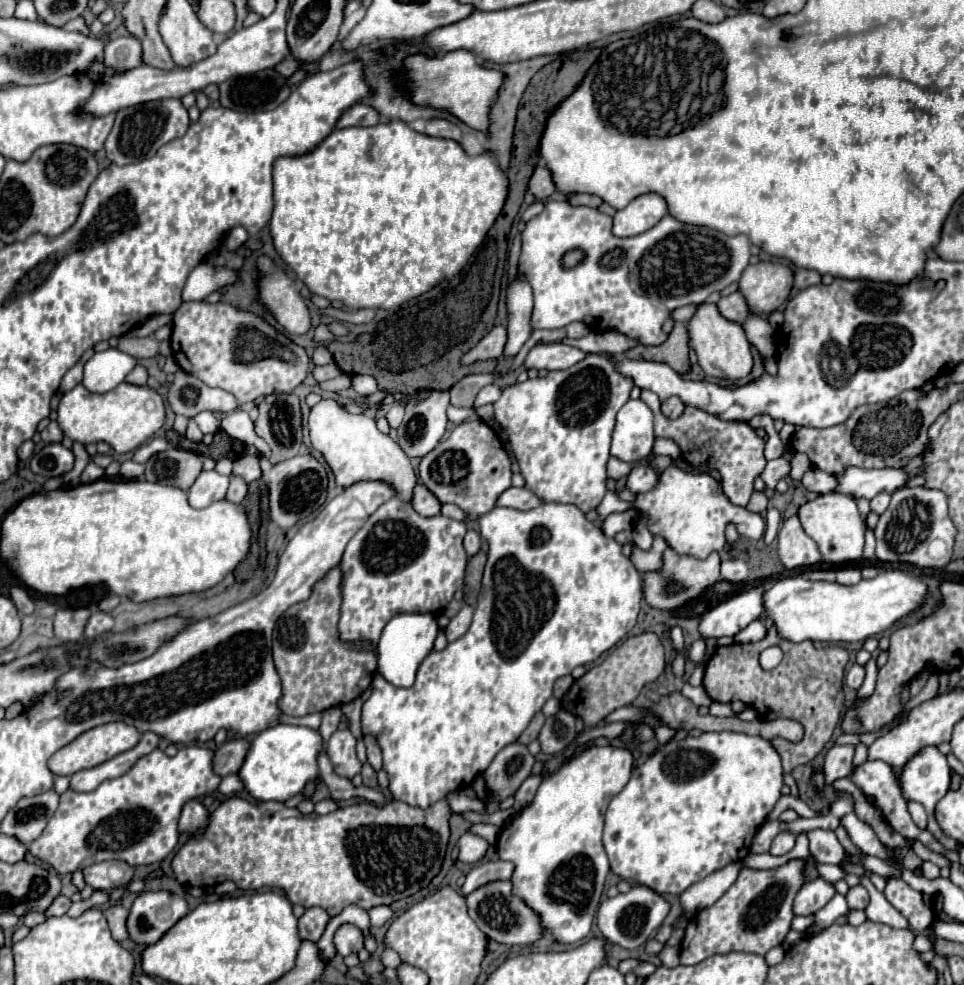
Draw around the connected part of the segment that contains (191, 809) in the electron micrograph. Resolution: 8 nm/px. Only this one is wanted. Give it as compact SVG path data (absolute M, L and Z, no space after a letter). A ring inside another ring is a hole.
M196 798L188 800L182 808L182 814L180 814L180 822L178 822L180 832L194 832L206 824L208 824L208 812L202 806L202 802Z

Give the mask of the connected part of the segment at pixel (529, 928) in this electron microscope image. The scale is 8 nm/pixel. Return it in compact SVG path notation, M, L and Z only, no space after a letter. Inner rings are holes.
M494 880L488 882L480 888L476 888L472 894L466 896L468 904L468 914L476 922L476 926L490 938L496 940L498 944L508 944L508 946L528 946L540 940L546 934L546 928L540 924L540 916L520 900L520 896L512 894L512 882L510 880Z

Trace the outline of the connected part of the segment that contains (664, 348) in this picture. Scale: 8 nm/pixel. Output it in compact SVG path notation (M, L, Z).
M676 322L672 332L668 334L668 340L660 346L644 346L638 344L636 348L630 348L628 352L622 354L628 360L654 360L654 362L664 362L676 372L688 372L690 362L688 362L688 330L686 324Z

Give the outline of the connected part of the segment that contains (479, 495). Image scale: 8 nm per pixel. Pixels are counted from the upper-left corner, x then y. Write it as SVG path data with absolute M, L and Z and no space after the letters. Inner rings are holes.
M468 420L456 426L444 442L440 442L432 452L428 452L428 456L420 460L418 476L440 502L452 502L470 512L470 520L492 510L498 494L512 486L510 458L504 444L482 420Z

